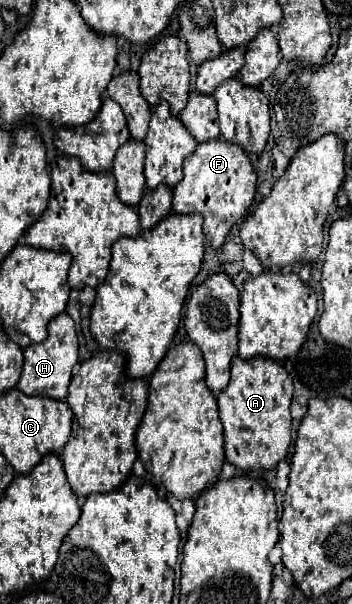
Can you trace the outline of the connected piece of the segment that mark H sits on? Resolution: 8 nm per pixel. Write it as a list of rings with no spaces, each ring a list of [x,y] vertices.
[[[60,314],[48,324],[48,338],[40,344],[32,344],[24,350],[24,368],[18,388],[28,396],[46,396],[54,400],[66,400],[72,380],[72,368],[78,364],[78,336],[74,320],[68,314]]]

